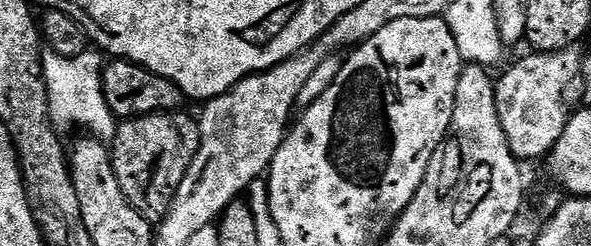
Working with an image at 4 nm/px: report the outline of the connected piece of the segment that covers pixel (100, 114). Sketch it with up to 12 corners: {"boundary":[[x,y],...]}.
{"boundary":[[41,55],[54,126],[112,135],[102,55]]}

